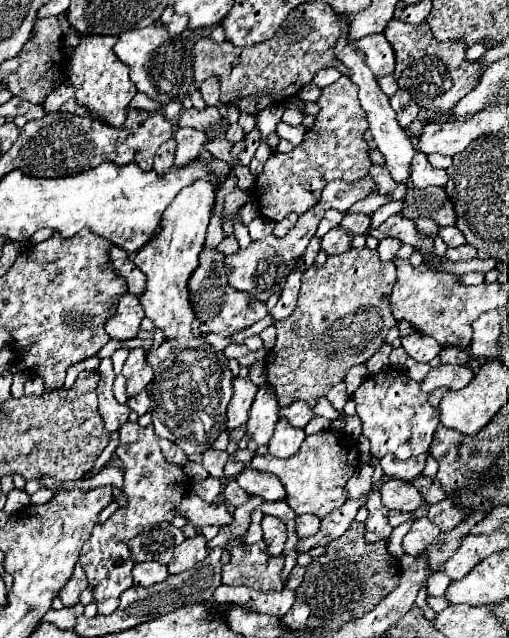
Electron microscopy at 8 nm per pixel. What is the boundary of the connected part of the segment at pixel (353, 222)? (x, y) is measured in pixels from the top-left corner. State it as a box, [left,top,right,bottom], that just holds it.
[341,213,371,237]

